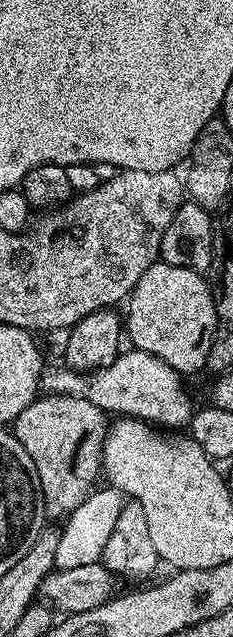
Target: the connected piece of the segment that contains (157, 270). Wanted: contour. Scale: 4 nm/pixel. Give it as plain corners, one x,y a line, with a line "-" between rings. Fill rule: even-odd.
162,260
145,268
145,276
137,280
126,299
125,334
131,337
130,345
136,350
144,350
169,364
184,376
195,374
207,365
209,348
213,344
213,332
217,328
217,312
213,304
211,286
200,271
189,268
177,268
177,264
169,264

